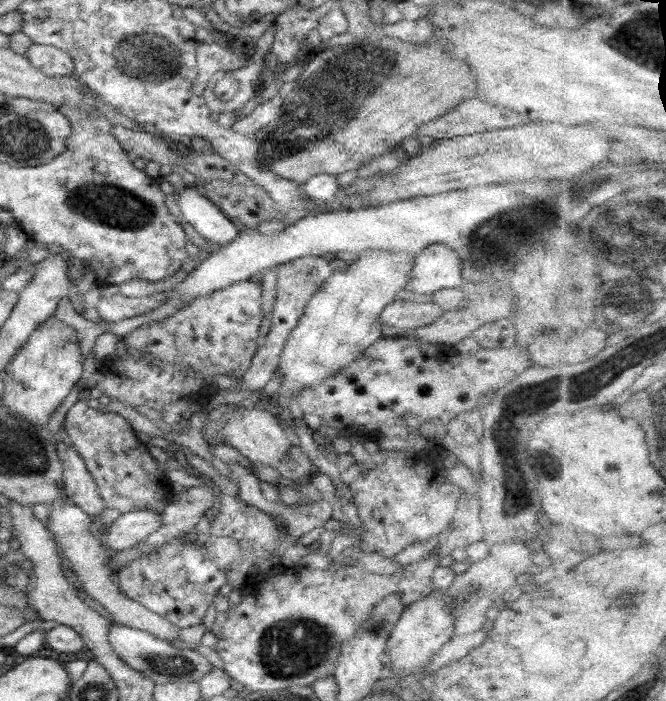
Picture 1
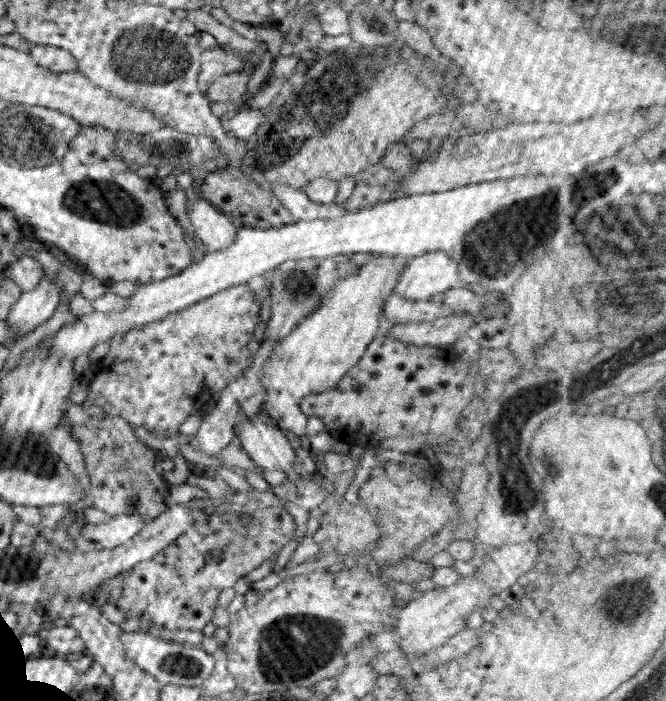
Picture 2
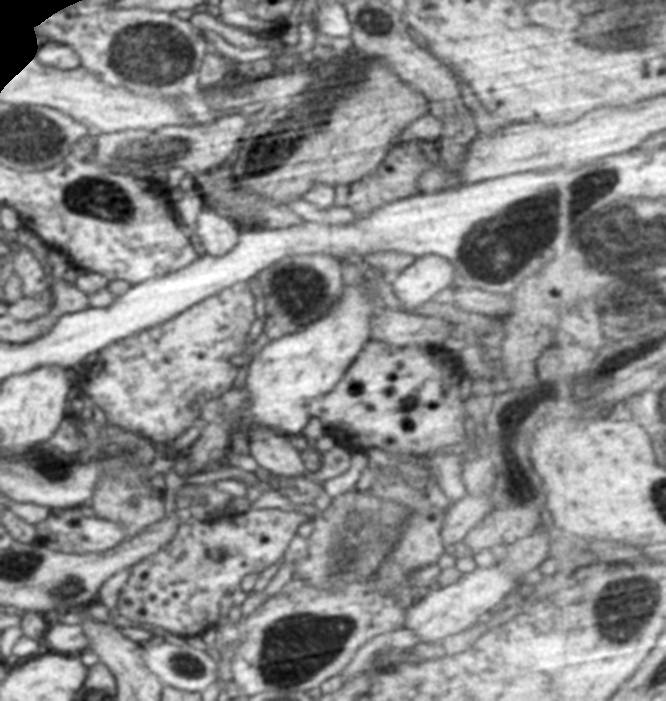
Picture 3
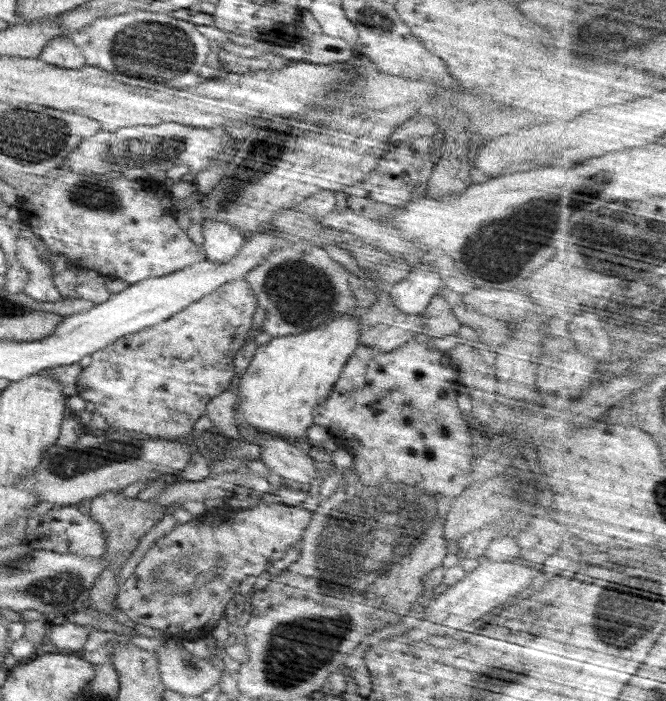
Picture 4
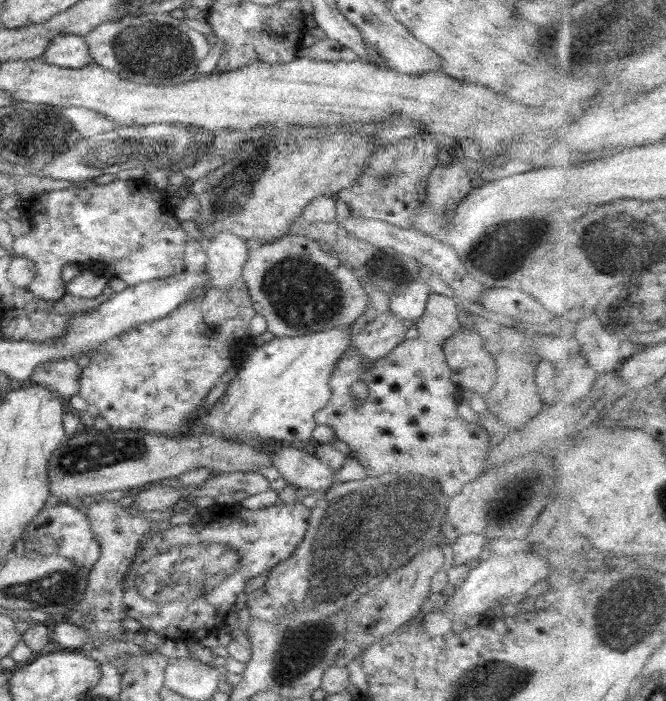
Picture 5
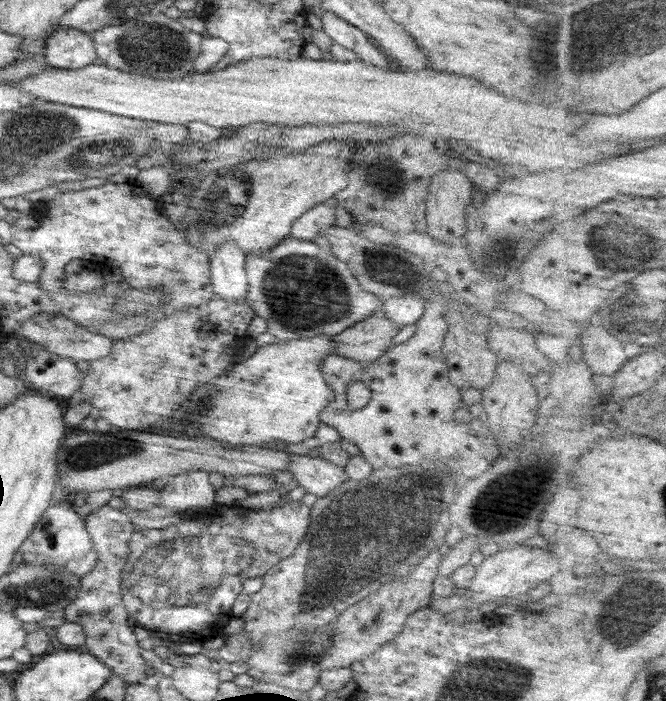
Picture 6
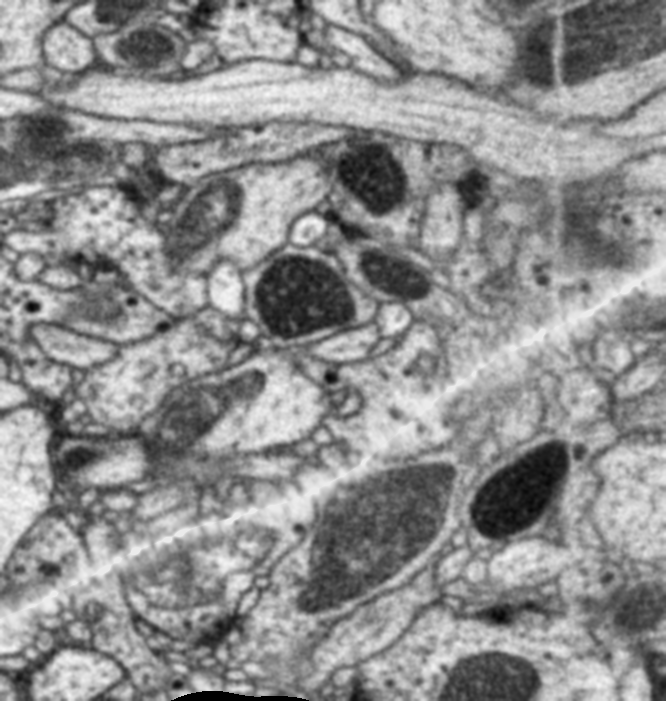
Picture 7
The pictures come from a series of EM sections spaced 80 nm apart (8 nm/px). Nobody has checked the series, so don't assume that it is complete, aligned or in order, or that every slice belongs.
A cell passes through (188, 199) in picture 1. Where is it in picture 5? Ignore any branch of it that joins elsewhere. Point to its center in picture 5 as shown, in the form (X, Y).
(225, 253)

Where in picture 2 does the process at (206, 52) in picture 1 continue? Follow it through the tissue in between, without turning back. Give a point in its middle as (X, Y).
(217, 61)

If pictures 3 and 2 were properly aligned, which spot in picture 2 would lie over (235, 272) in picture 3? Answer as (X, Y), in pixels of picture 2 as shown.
(235, 272)

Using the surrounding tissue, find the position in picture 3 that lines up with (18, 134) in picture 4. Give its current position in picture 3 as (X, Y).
(18, 134)

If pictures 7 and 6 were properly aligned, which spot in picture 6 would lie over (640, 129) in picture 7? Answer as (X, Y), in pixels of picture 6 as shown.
(646, 126)

